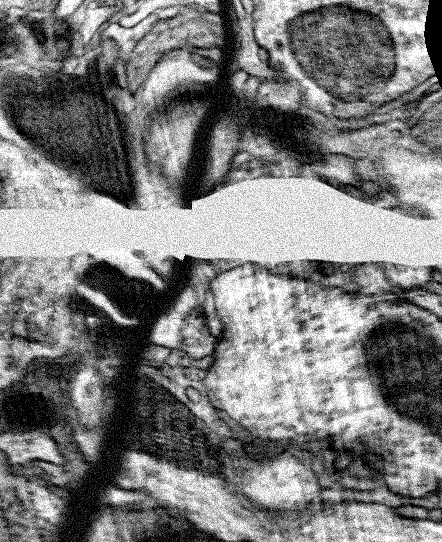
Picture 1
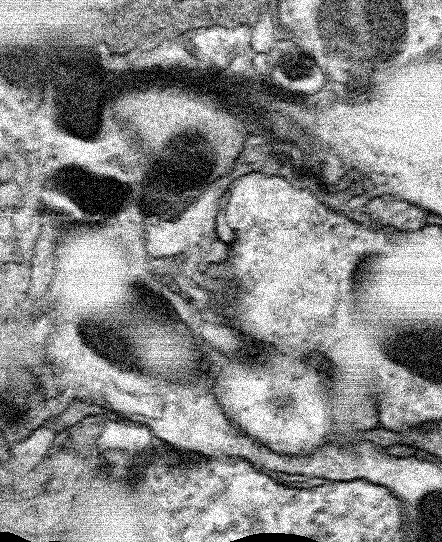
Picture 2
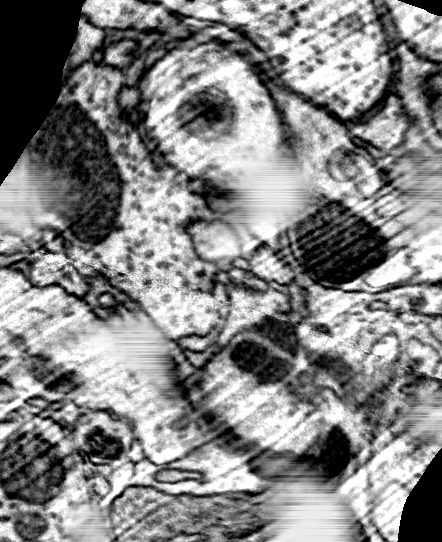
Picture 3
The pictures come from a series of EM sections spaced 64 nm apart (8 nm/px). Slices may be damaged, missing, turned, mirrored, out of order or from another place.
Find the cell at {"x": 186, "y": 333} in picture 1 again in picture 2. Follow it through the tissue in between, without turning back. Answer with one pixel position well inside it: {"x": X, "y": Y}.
{"x": 213, "y": 251}

